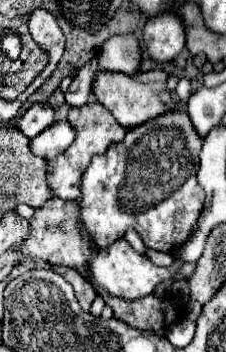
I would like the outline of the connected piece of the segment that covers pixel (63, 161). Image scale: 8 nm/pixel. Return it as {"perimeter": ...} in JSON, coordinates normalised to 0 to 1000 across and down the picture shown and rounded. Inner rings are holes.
{"perimeter":[[[398,293],[398,298],[363,298],[363,304],[310,304],[301,310],[301,344],[345,372],[345,384],[336,384],[327,406],[292,423],[292,435],[274,435],[248,452],[212,457],[212,463],[230,463],[230,474],[212,486],[212,526],[230,531],[248,560],[265,560],[265,565],[327,565],[336,571],[336,565],[354,565],[354,509],[363,509],[363,491],[398,469],[407,440],[460,435],[487,406],[540,401],[566,366],[522,355],[522,344],[442,293]]]}

